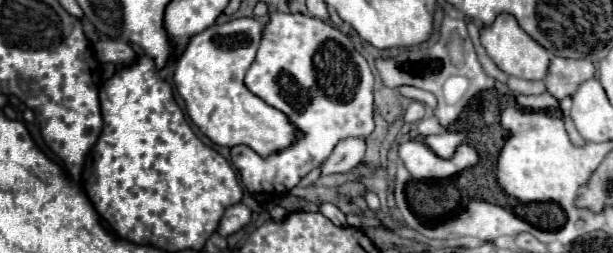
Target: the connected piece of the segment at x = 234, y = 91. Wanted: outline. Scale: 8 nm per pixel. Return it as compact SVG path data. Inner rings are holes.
M240 17L222 25L212 25L204 33L198 33L196 37L192 37L186 51L178 59L174 81L176 81L178 93L185 101L185 111L189 119L212 143L222 147L248 145L258 155L266 157L266 155L284 151L286 147L292 147L302 135L298 135L298 127L294 127L294 123L290 123L290 119L286 119L282 111L278 111L276 107L270 107L268 103L262 103L258 95L254 95L248 87L244 87L244 75L254 63L258 53L258 43L262 41L262 27L266 25L254 17Z

